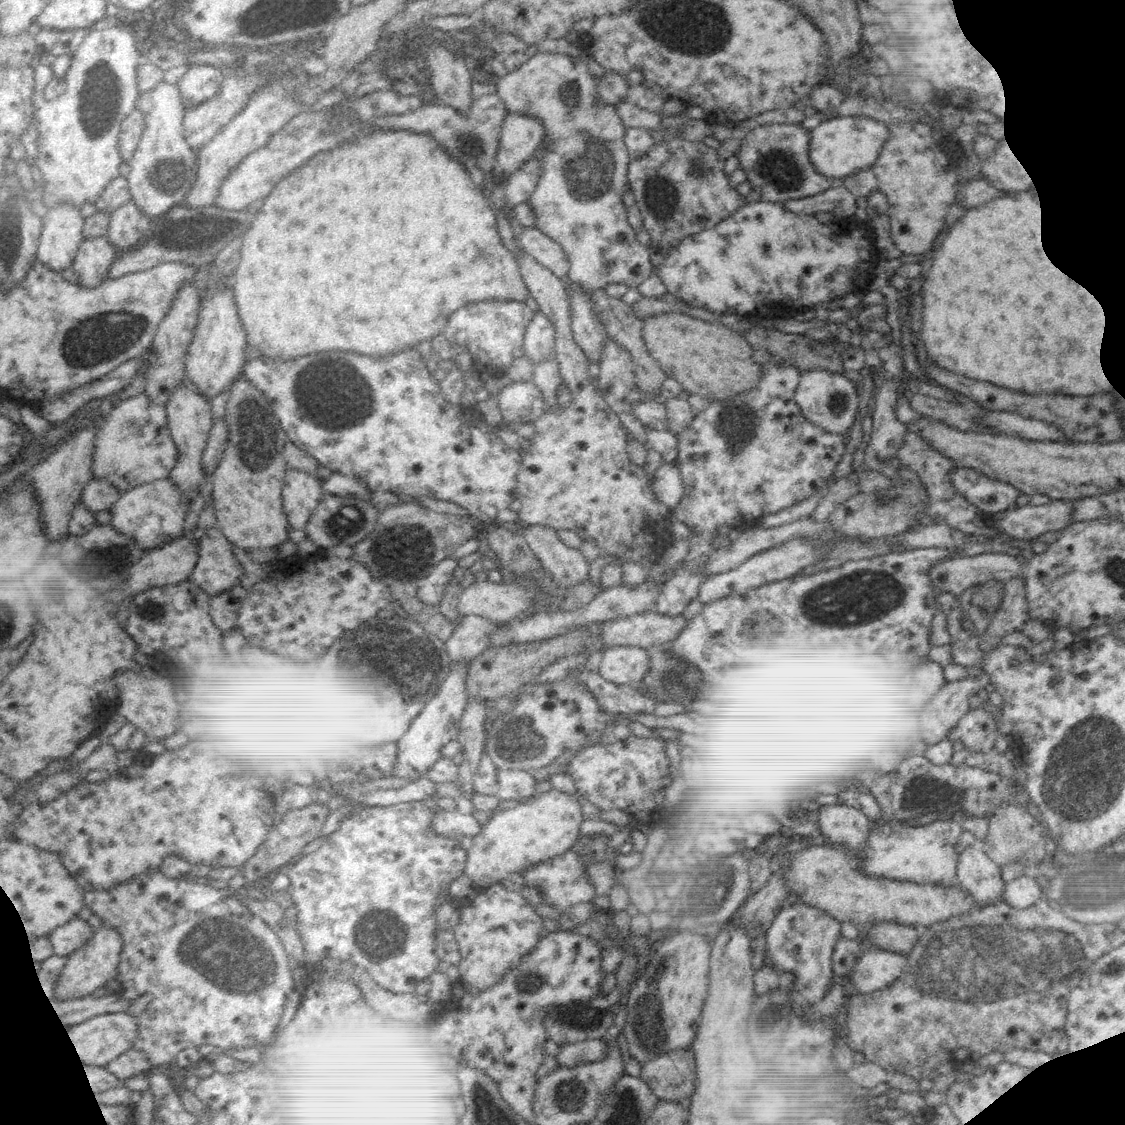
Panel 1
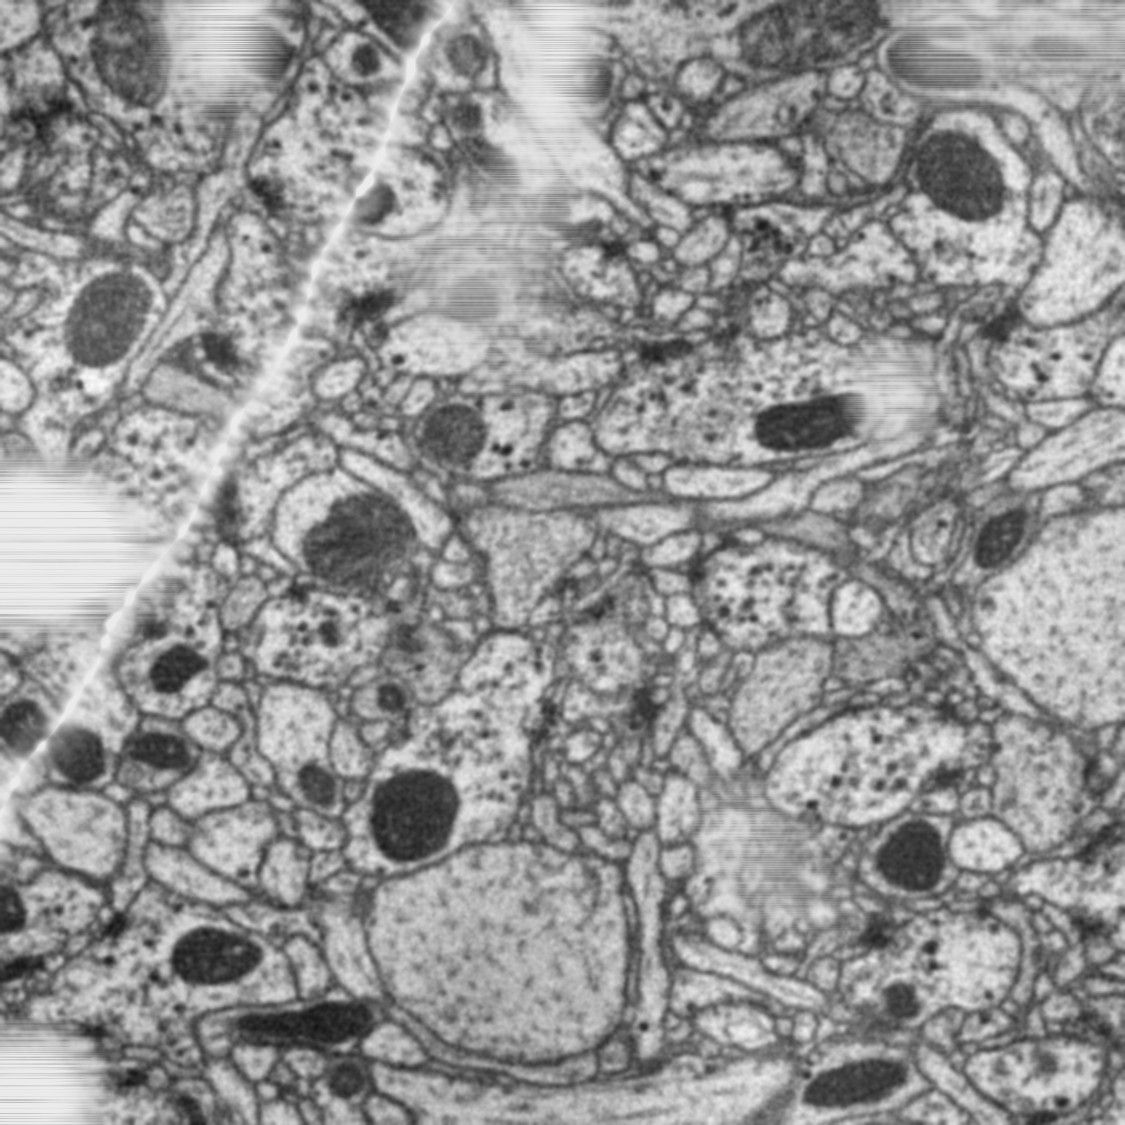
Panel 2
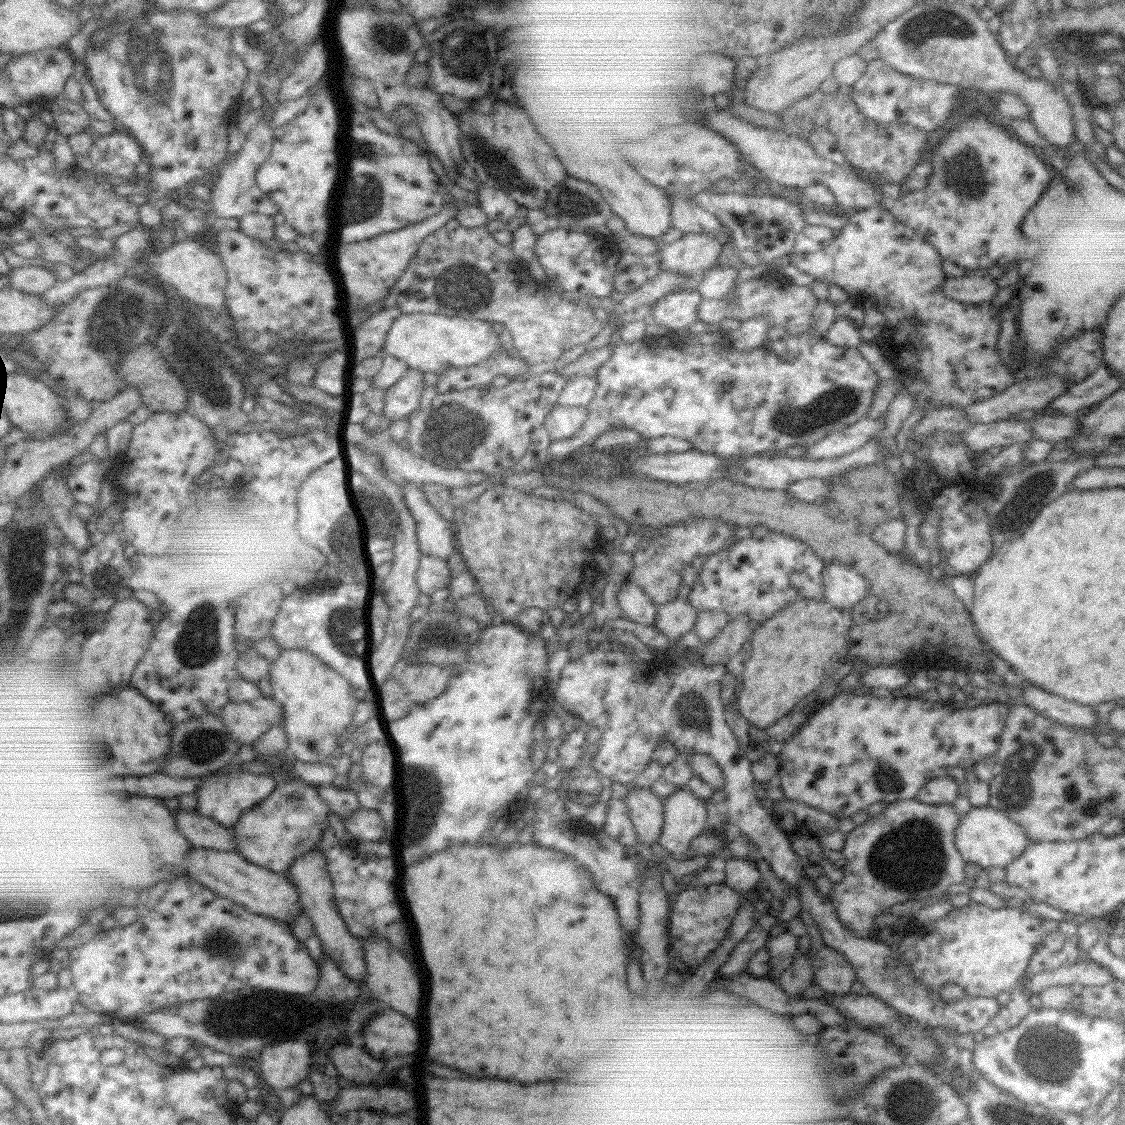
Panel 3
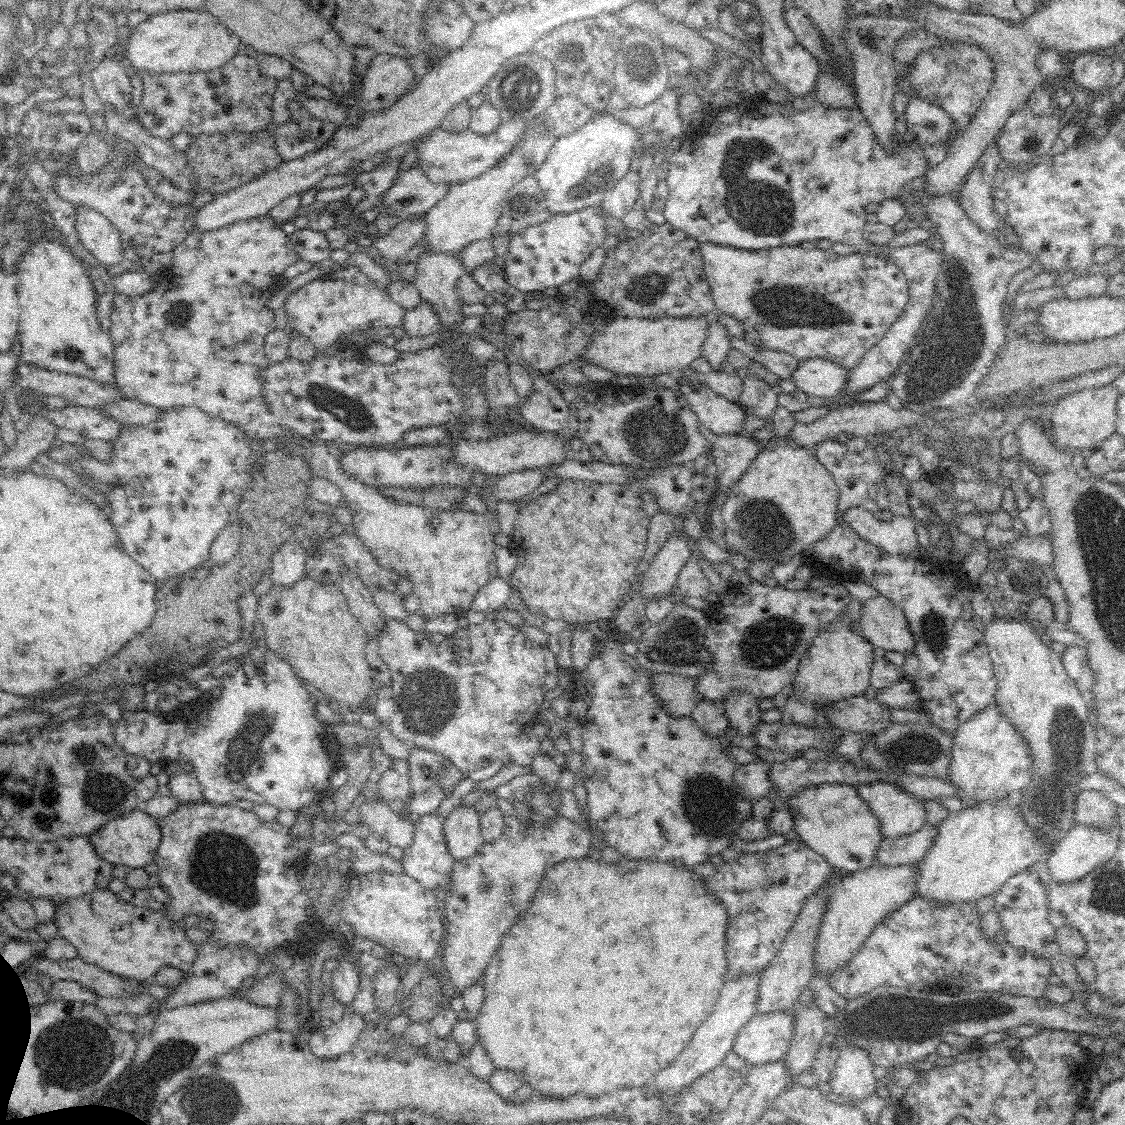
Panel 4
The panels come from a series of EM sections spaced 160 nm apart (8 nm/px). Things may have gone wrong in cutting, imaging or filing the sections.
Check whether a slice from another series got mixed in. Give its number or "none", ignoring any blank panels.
none

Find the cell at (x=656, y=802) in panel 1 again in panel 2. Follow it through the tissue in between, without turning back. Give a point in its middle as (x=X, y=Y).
(x=509, y=365)

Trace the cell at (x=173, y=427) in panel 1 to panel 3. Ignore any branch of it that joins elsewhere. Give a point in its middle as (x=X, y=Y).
(x=313, y=886)

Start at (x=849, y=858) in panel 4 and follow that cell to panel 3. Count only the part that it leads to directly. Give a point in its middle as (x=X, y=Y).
(x=288, y=824)

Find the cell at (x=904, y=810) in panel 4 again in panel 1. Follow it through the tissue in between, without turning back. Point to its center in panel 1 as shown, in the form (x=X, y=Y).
(x=153, y=512)

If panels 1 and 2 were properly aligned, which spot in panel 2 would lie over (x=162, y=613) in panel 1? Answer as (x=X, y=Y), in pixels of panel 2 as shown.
(x=168, y=682)

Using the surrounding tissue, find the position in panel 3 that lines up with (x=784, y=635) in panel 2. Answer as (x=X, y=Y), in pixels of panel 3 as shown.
(x=783, y=626)

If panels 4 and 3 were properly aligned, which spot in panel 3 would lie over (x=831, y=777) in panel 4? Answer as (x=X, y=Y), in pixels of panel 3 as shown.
(x=308, y=776)

